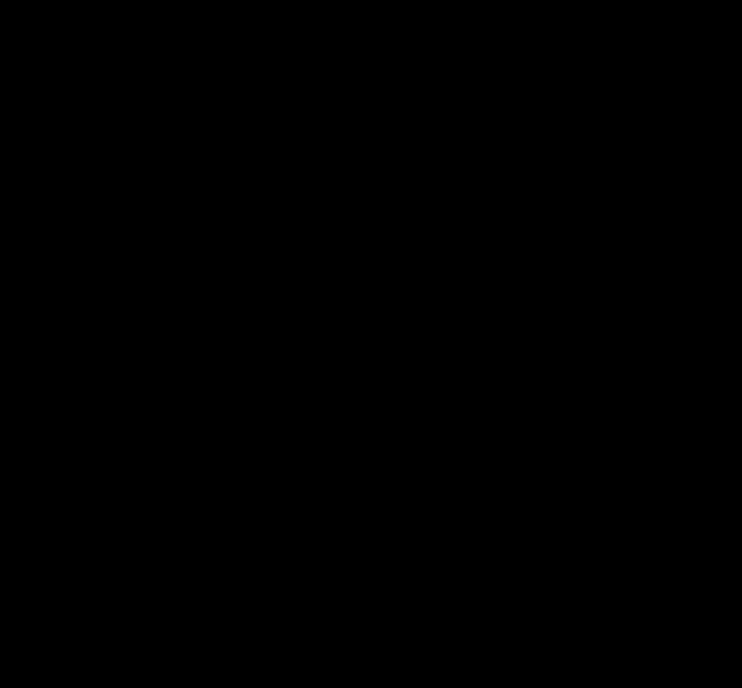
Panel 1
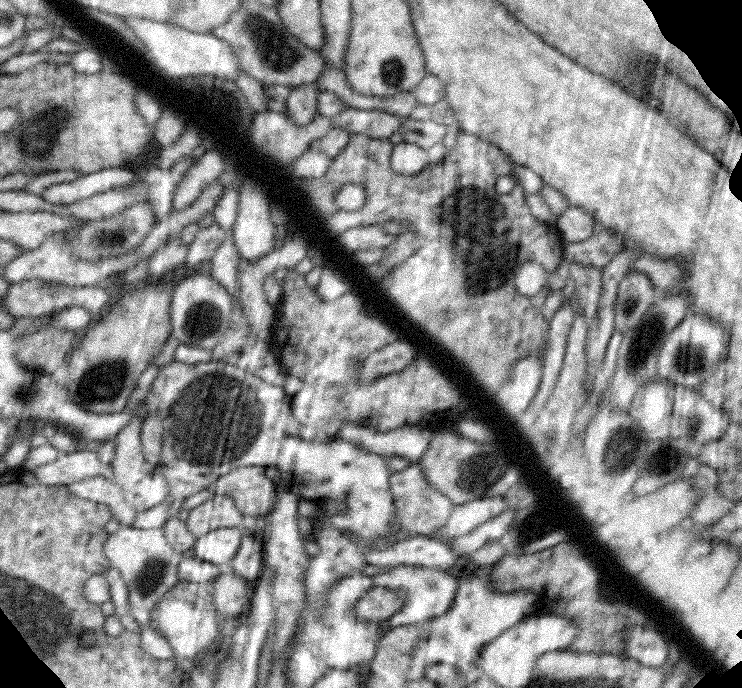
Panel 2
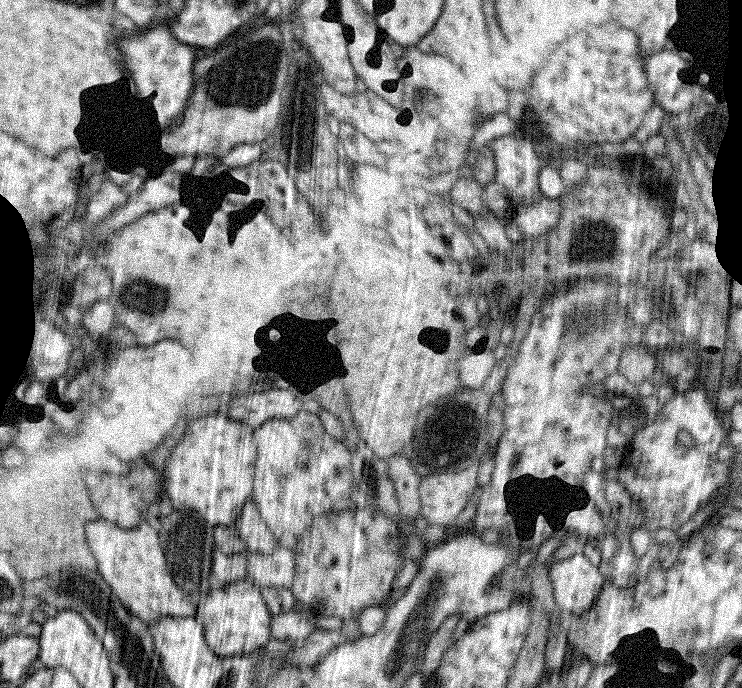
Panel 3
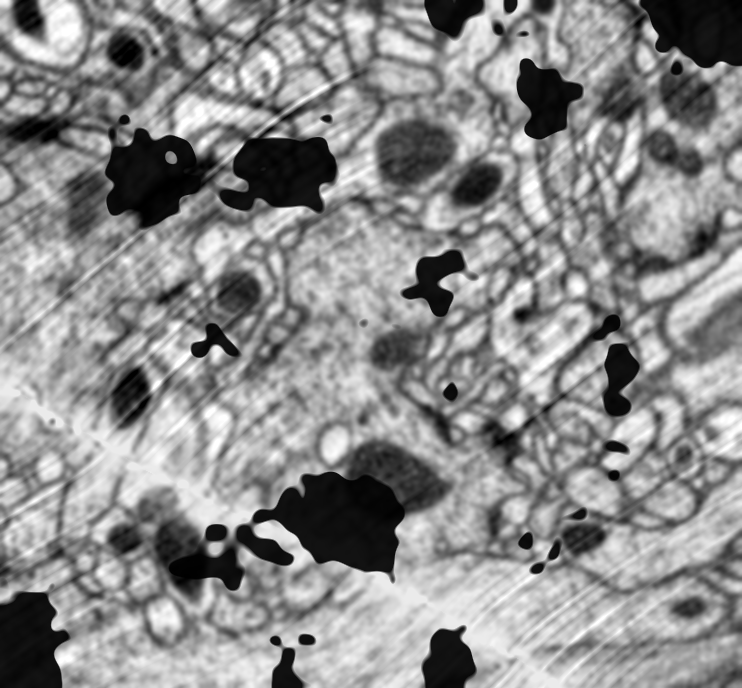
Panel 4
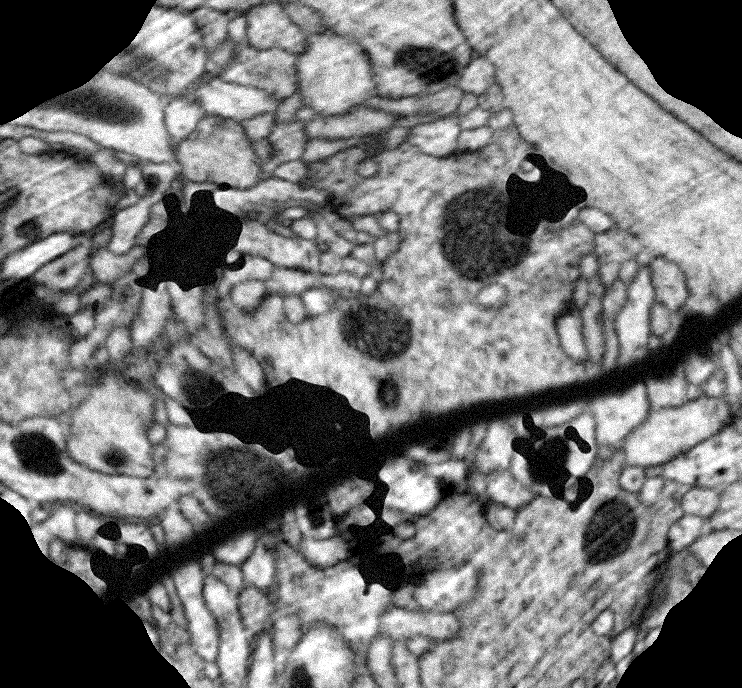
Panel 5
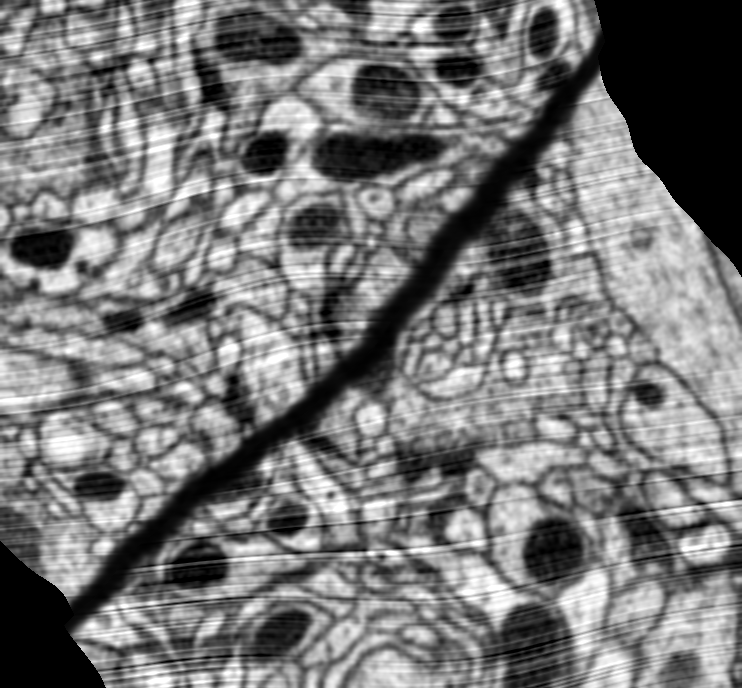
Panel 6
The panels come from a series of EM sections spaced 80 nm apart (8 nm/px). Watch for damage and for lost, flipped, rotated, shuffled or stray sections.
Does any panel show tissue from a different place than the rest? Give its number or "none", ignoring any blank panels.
3

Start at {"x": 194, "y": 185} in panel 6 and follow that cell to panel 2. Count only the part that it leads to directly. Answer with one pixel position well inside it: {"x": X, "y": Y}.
{"x": 431, "y": 593}

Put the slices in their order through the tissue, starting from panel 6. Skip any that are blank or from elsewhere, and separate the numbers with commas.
6, 2, 5, 4

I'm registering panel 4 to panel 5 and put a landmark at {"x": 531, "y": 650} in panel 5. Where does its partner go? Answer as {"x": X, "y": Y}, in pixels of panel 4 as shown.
{"x": 28, "y": 261}

